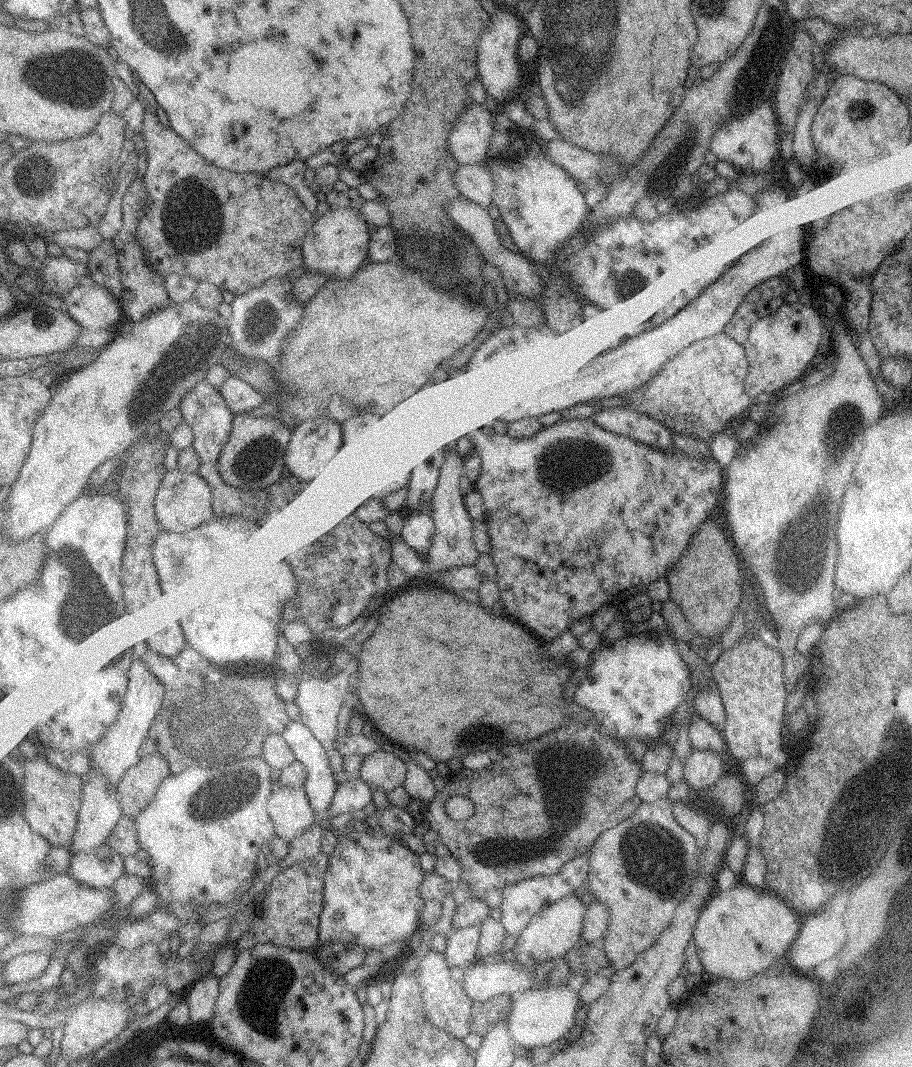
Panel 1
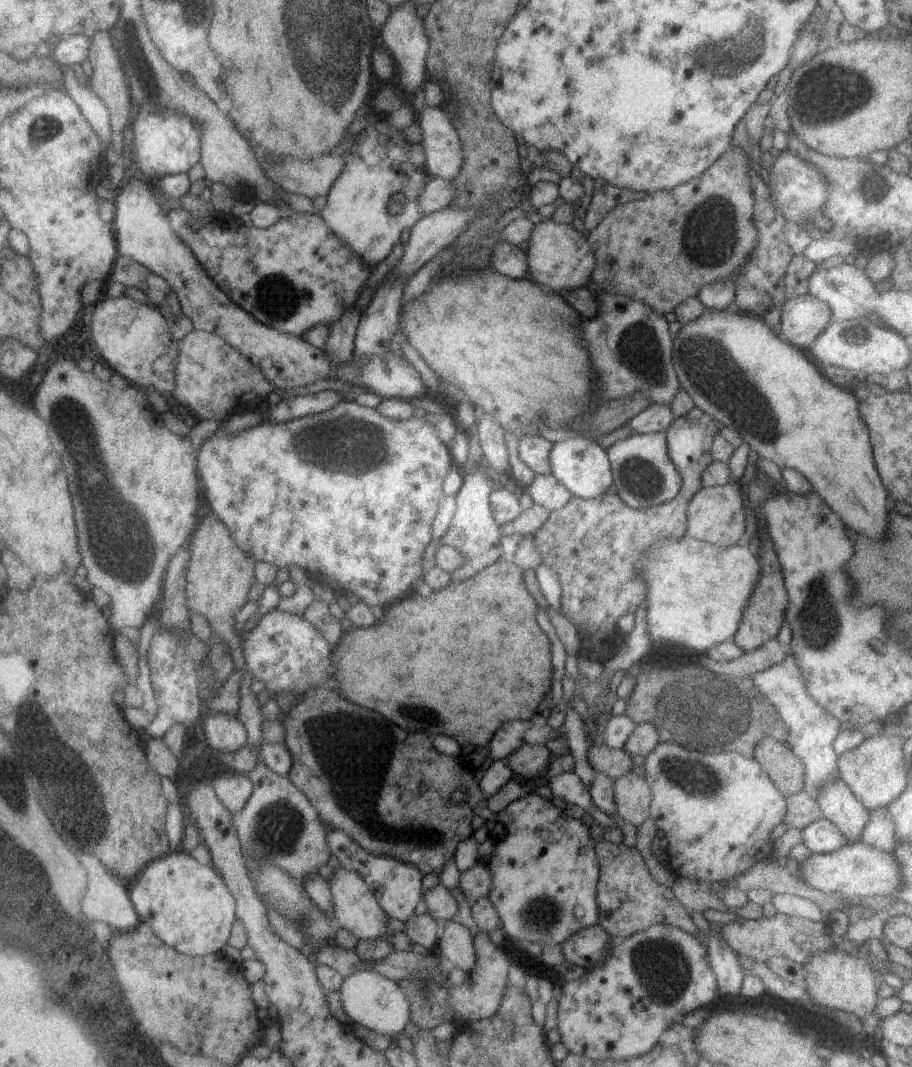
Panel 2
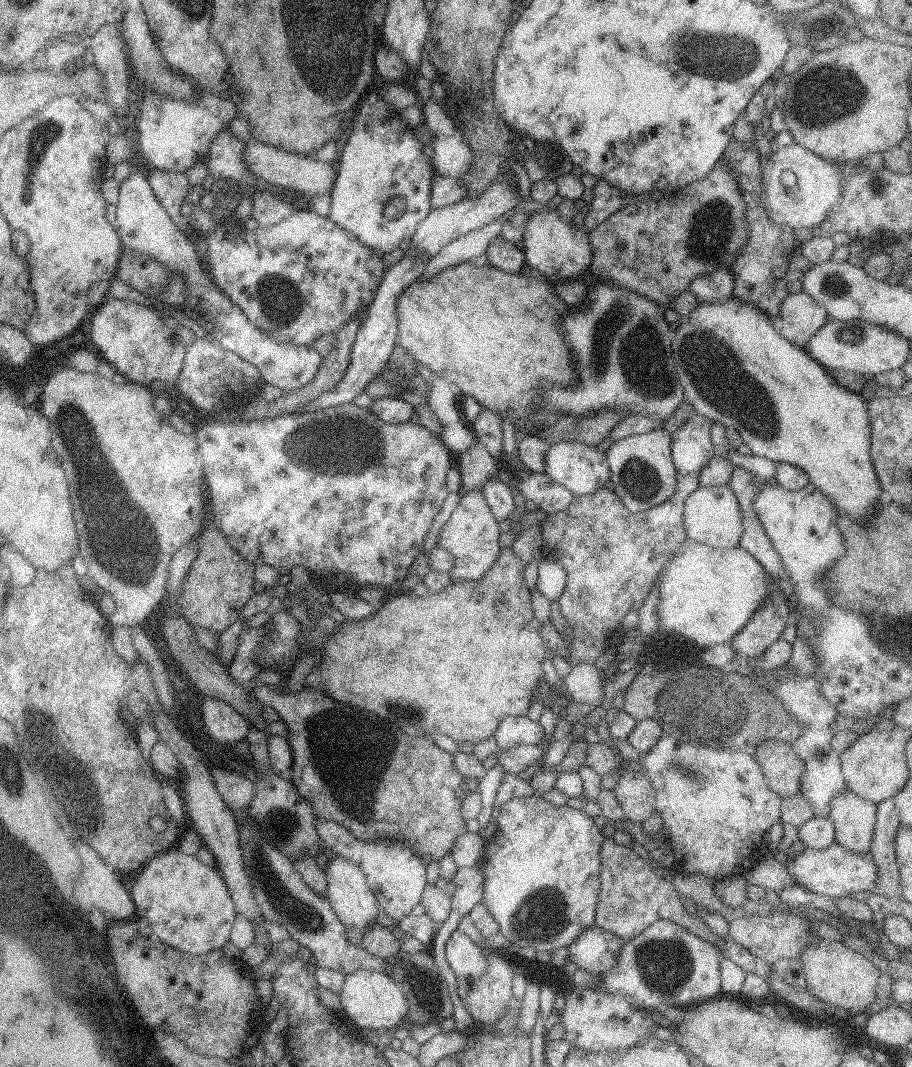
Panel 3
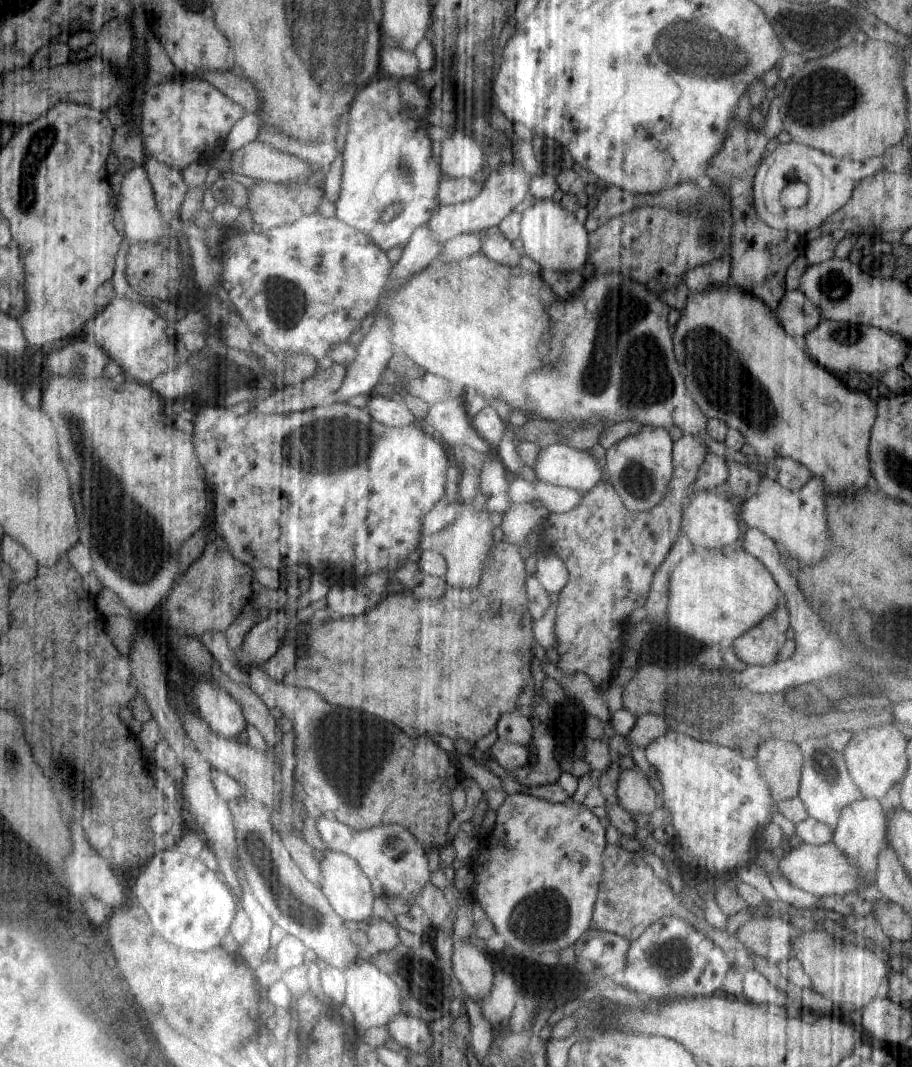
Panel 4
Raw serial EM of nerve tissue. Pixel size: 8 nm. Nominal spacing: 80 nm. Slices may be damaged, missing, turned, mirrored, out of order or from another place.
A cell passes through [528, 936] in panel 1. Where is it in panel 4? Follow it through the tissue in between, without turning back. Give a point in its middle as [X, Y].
[345, 885]

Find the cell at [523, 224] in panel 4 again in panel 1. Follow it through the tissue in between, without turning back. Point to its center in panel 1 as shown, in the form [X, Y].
[336, 246]

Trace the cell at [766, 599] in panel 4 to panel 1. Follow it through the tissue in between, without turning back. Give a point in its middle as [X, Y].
[229, 601]

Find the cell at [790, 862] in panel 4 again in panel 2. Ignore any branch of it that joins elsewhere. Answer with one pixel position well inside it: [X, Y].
[854, 870]

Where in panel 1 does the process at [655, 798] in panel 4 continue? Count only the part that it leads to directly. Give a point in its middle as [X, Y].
[289, 811]

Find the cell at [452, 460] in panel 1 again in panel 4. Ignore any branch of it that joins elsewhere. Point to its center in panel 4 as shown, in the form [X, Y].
[466, 545]

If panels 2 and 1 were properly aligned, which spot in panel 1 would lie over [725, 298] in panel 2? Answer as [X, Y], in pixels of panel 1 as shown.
[176, 281]

